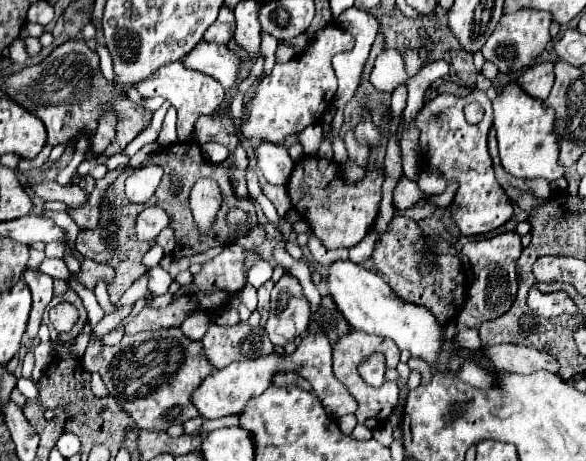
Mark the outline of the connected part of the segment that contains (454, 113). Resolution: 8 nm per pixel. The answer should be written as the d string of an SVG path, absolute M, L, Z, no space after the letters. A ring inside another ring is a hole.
M474 89L466 97L442 93L422 107L422 111L416 117L416 125L422 131L420 135L422 159L432 167L438 167L448 181L454 179L460 183L452 207L452 219L458 225L460 233L482 235L508 223L514 215L514 207L494 177L492 159L488 155L486 145L486 137L492 127L492 103L486 97L486 93L480 89ZM472 101L478 101L484 109L484 119L480 121L480 125L470 125L464 119L464 107Z

